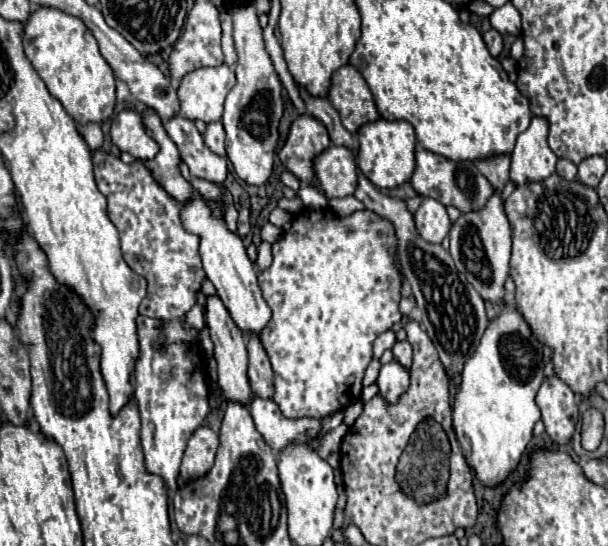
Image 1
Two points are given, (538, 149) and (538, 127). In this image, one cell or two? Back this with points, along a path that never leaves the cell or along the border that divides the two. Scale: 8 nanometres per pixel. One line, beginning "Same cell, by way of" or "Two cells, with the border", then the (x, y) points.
Same cell, by way of (531, 142)

